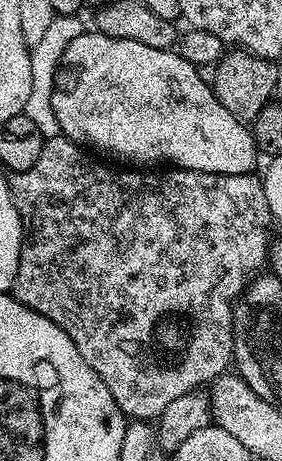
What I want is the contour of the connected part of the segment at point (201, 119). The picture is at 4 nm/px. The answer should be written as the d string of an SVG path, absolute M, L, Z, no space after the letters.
M90 29L80 37L73 39L62 55L56 89L52 93L52 109L56 113L56 121L60 121L60 129L66 138L83 149L89 149L91 152L99 151L100 154L107 155L107 157L102 156L107 160L119 159L122 162L119 164L122 165L133 165L138 169L146 169L151 165L169 165L171 168L183 171L203 171L217 175L251 174L255 170L254 162L260 159L260 152L255 146L251 128L241 119L232 117L232 113L228 113L228 109L224 109L224 105L220 105L220 101L214 95L213 86L207 80L206 83L202 80L201 73L203 72L197 66L186 61L177 50L151 49L148 45L140 45L140 41L124 41L116 37L101 35L98 31Z

